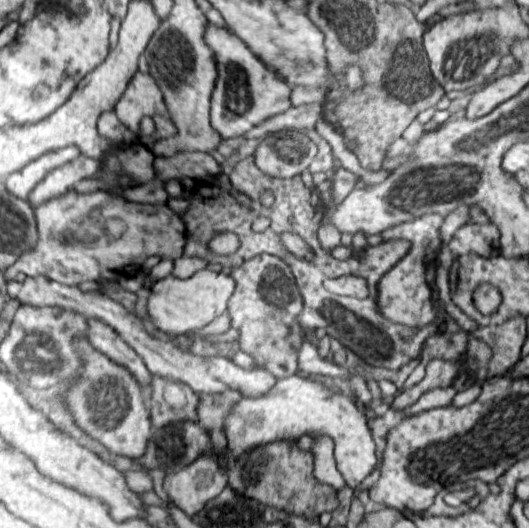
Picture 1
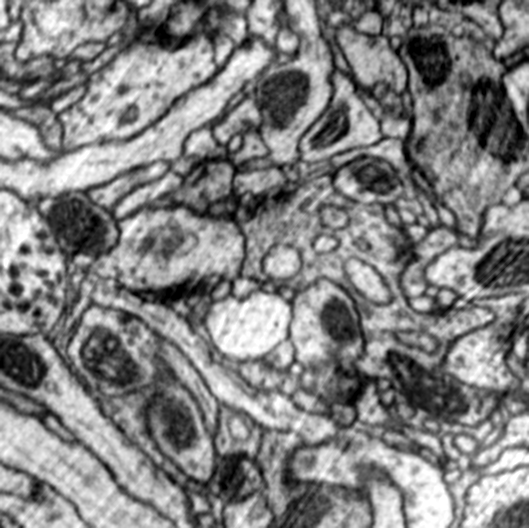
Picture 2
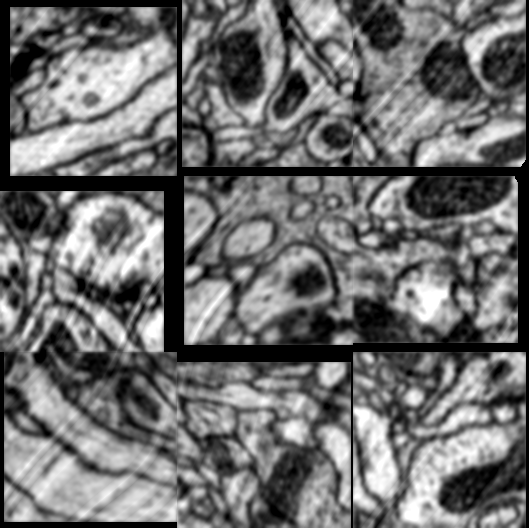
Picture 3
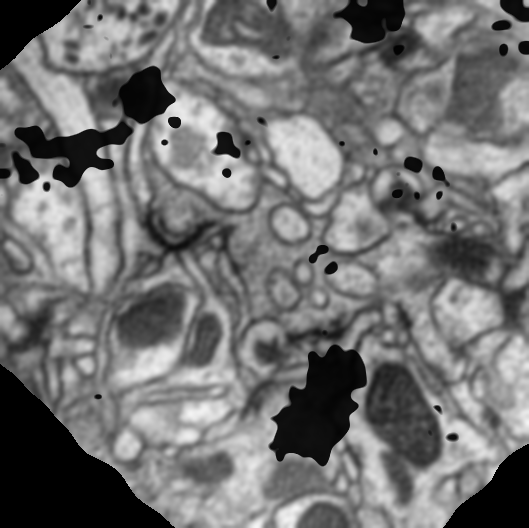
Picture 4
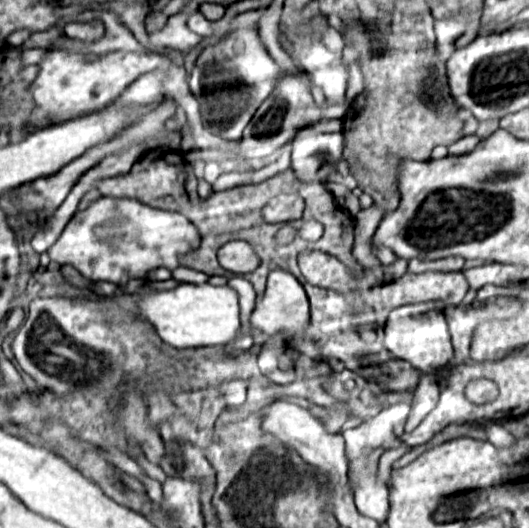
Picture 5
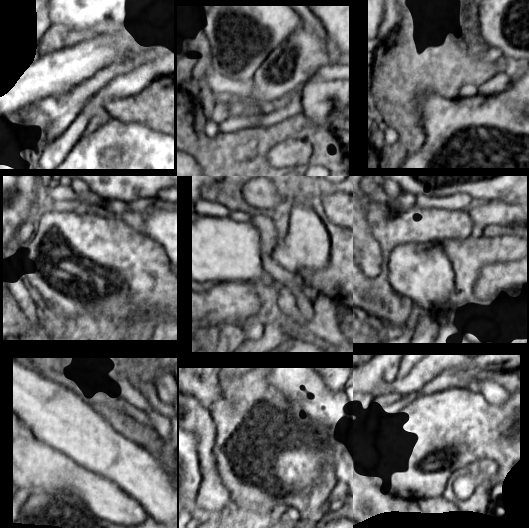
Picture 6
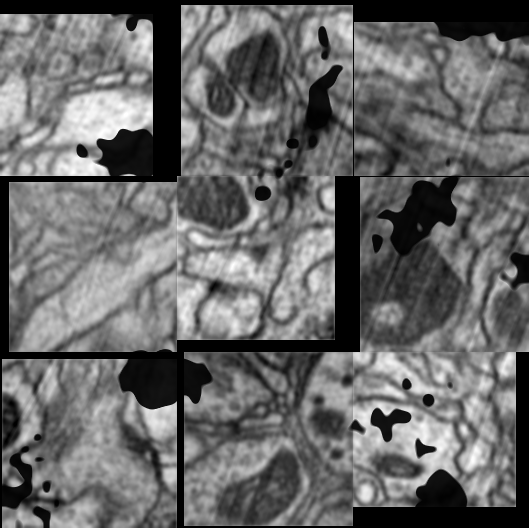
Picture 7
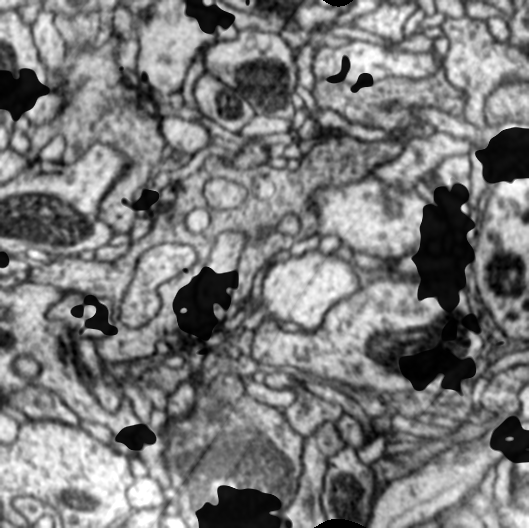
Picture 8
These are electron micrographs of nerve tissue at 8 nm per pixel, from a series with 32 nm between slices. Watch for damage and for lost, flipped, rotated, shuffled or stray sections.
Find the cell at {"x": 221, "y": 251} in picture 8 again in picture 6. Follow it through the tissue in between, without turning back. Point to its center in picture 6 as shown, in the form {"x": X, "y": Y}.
{"x": 307, "y": 246}

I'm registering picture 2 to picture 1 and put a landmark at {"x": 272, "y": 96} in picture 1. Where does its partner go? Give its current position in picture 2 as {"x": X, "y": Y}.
{"x": 364, "y": 128}

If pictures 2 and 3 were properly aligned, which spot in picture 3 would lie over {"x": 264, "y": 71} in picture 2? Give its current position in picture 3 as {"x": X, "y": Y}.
{"x": 220, "y": 31}

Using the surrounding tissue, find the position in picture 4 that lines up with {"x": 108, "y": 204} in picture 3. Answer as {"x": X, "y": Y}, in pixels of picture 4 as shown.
{"x": 167, "y": 160}

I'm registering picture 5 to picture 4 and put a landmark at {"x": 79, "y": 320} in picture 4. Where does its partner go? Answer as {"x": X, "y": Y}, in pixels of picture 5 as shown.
{"x": 174, "y": 34}

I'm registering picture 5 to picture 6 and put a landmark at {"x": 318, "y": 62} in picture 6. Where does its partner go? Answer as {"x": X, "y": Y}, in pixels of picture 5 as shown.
{"x": 305, "y": 117}

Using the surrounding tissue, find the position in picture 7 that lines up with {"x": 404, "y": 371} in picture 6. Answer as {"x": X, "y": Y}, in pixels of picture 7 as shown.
{"x": 426, "y": 378}

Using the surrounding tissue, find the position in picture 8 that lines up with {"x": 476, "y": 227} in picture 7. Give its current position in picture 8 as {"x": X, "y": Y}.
{"x": 297, "y": 413}

